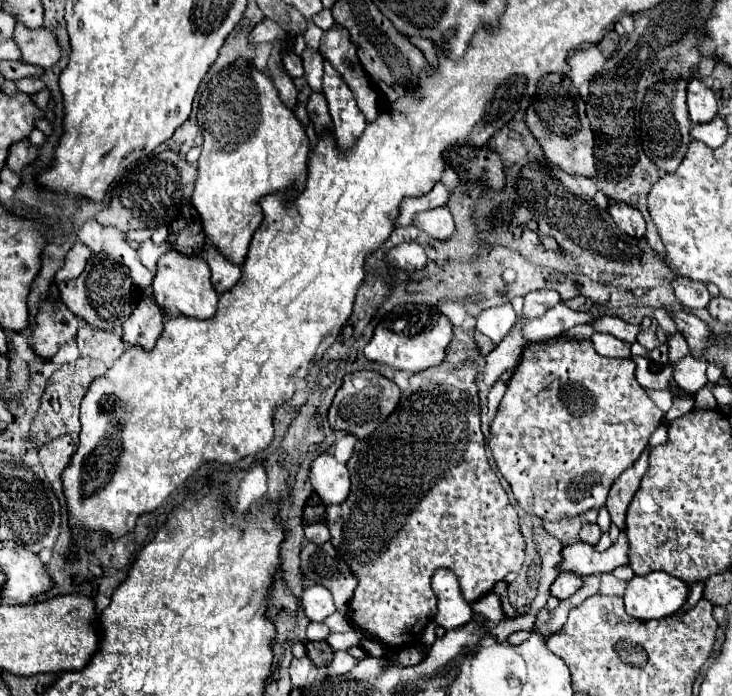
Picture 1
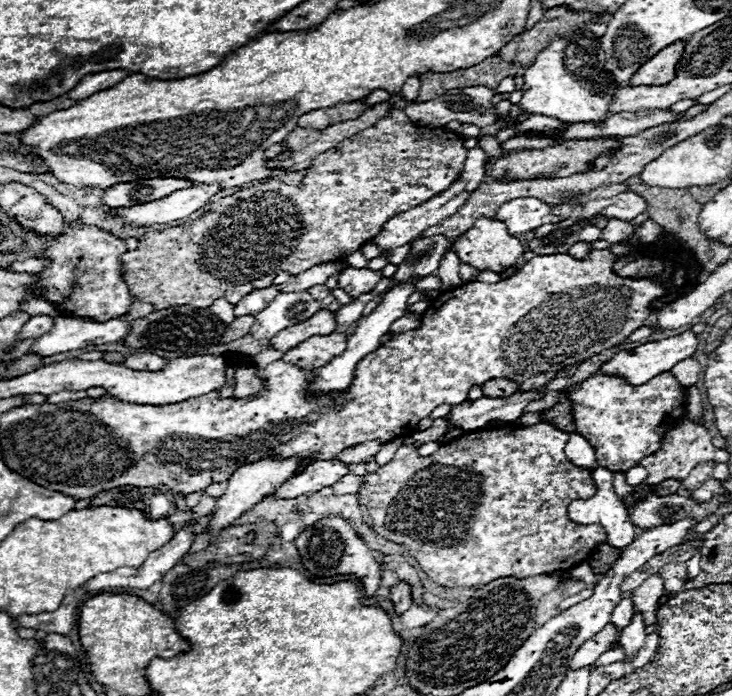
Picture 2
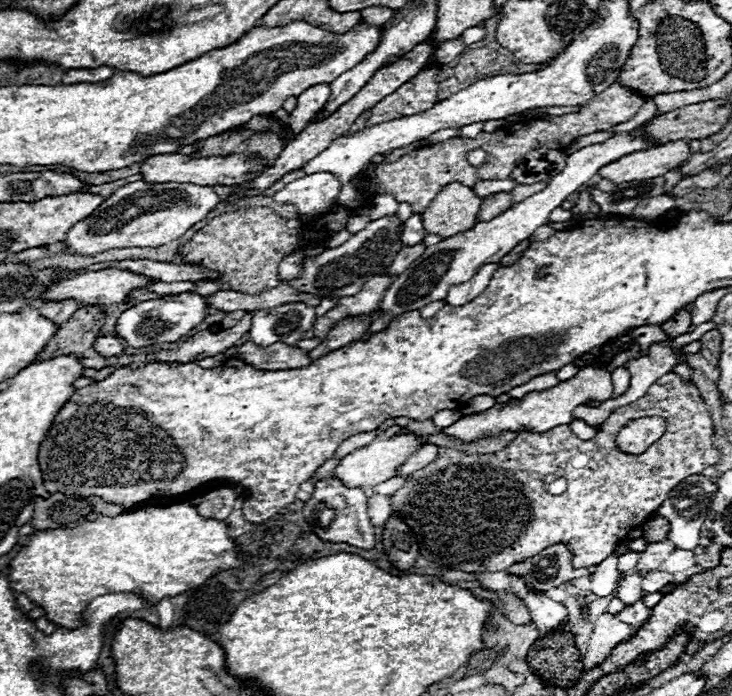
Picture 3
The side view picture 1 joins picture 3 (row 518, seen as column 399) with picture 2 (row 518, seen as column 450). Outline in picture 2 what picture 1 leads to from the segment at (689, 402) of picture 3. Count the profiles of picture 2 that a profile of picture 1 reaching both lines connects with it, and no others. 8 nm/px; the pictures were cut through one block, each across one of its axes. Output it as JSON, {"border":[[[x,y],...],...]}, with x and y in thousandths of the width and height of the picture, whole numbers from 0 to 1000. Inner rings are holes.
{"border":[[[738,606],[721,615],[689,612],[639,621],[601,641],[590,655],[571,655],[566,644],[546,641],[536,664],[495,684],[489,718],[497,750],[519,770],[555,784],[585,830],[612,845],[661,842],[694,828],[716,833],[760,819],[779,819],[825,776],[820,753],[790,756],[773,744],[773,727],[781,718],[805,717],[814,708],[806,678],[773,661],[773,629],[773,621]]]}

